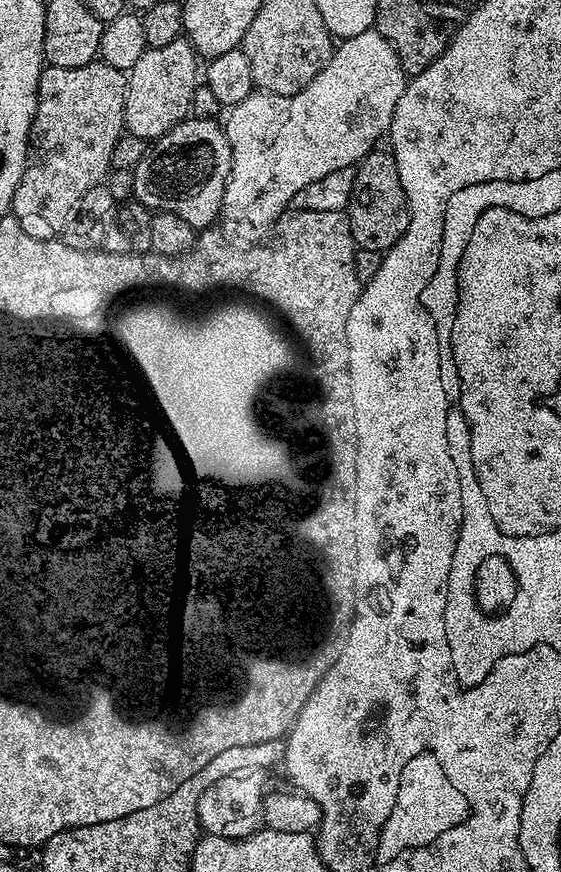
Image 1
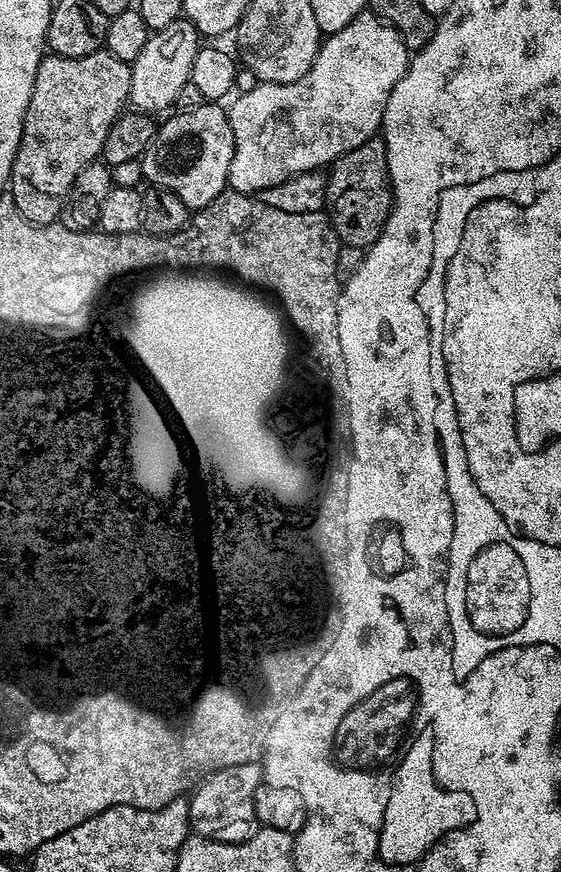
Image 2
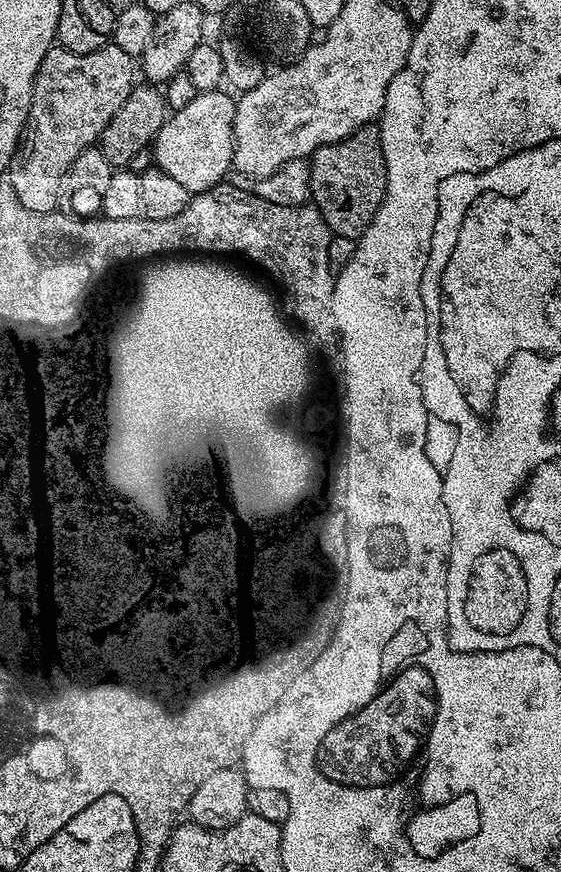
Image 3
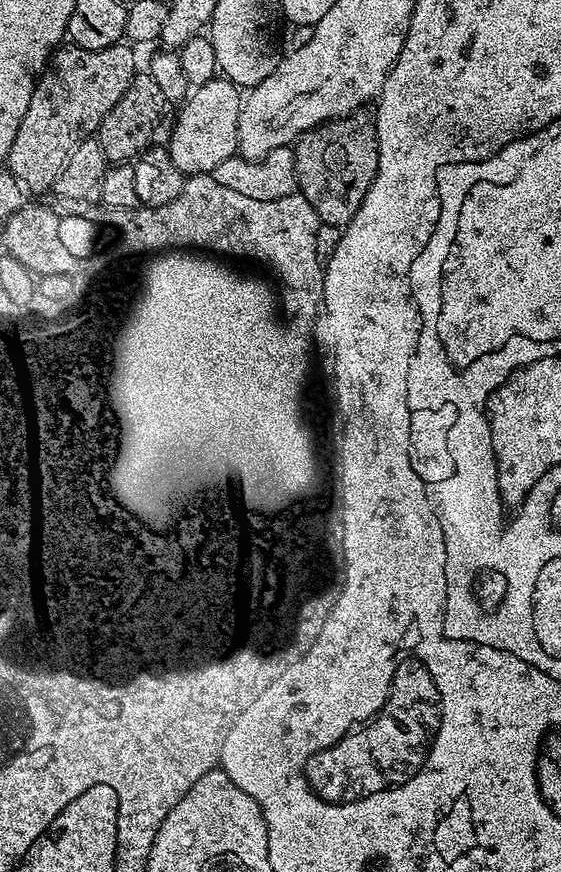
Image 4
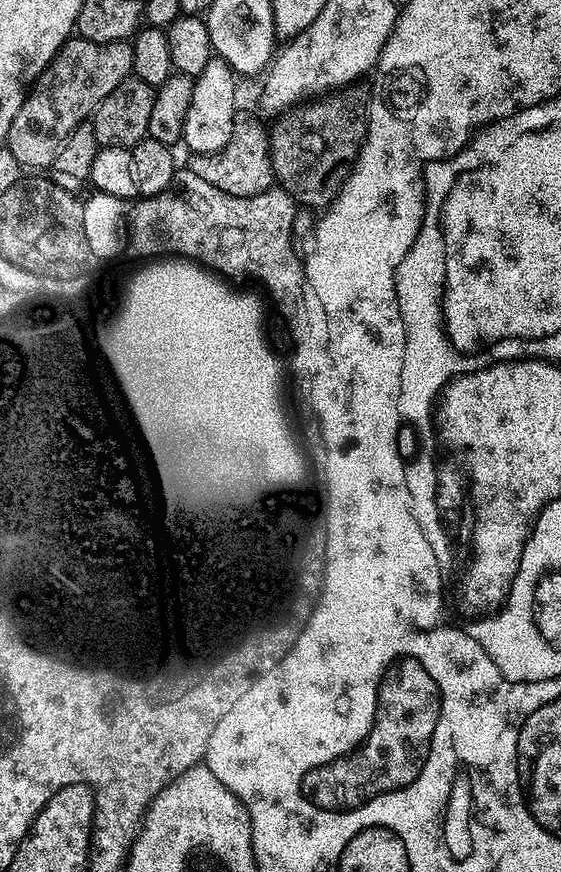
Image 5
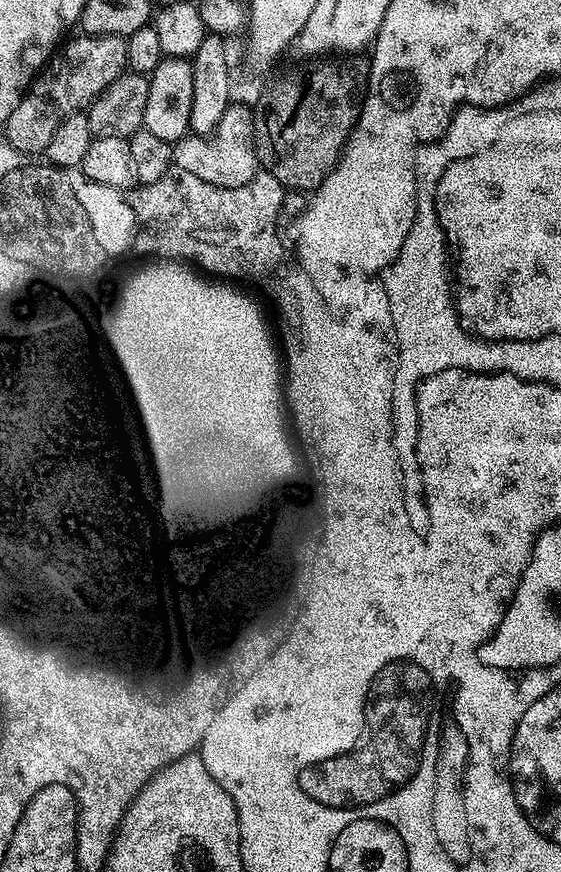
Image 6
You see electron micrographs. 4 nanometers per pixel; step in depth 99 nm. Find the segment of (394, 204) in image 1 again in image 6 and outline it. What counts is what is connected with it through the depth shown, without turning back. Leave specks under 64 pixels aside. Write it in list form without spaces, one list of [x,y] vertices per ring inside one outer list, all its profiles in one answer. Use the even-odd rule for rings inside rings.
[[[344,58],[341,64],[320,62],[313,72],[305,74],[301,80],[288,80],[274,87],[264,96],[262,115],[256,121],[256,157],[263,171],[269,172],[285,189],[297,185],[299,192],[311,193],[327,179],[328,173],[340,161],[340,153],[348,145],[353,130],[364,109],[364,99],[368,97],[368,76],[372,72],[371,63],[364,58]]]

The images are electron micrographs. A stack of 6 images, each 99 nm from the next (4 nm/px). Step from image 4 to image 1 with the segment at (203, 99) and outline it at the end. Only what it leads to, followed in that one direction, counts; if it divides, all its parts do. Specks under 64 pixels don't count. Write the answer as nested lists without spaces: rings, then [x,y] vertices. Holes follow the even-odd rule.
[[[185,118],[179,124],[175,124],[166,135],[161,136],[158,140],[151,141],[150,147],[145,151],[144,157],[137,162],[134,169],[134,198],[139,204],[145,204],[149,210],[156,212],[173,212],[178,214],[178,218],[190,222],[190,226],[197,230],[207,229],[216,220],[216,215],[221,215],[224,206],[224,191],[226,190],[226,182],[228,176],[232,173],[232,151],[230,150],[230,142],[228,136],[224,133],[223,127],[215,119],[198,120],[195,118]]]

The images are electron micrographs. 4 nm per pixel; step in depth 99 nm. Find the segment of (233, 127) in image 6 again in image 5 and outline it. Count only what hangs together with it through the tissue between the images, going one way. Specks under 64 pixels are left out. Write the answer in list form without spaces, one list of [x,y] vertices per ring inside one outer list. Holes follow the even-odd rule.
[[[240,114],[234,122],[234,130],[230,142],[222,150],[217,152],[202,152],[191,157],[190,170],[210,182],[218,190],[235,196],[253,196],[267,192],[274,184],[272,170],[272,146],[270,132],[267,127],[263,128],[255,115]]]

